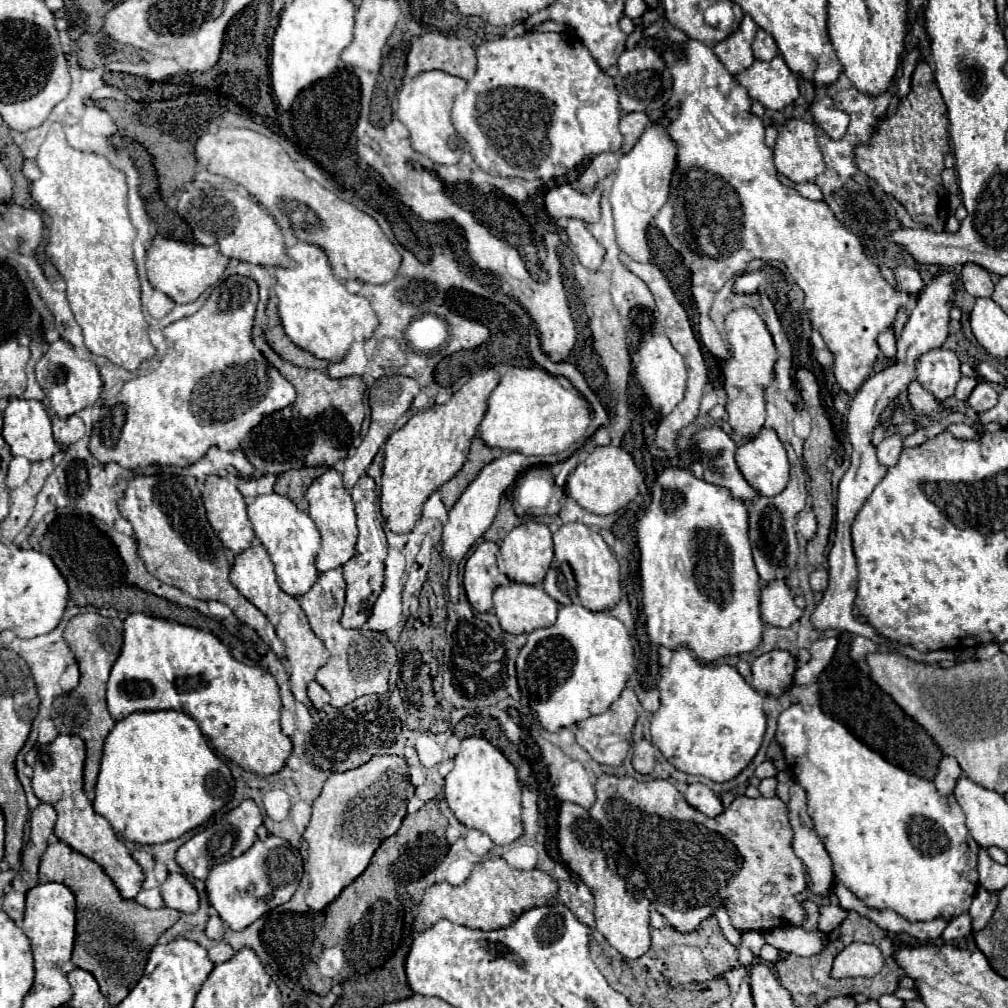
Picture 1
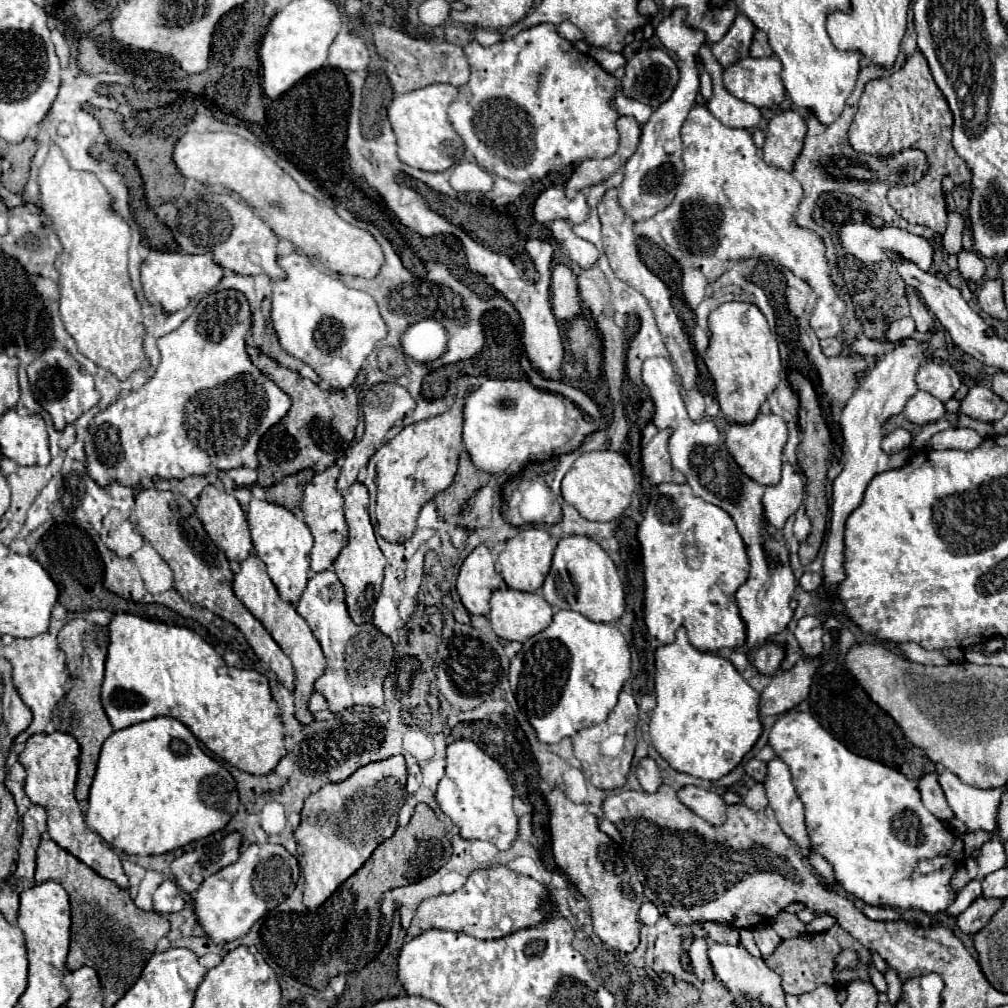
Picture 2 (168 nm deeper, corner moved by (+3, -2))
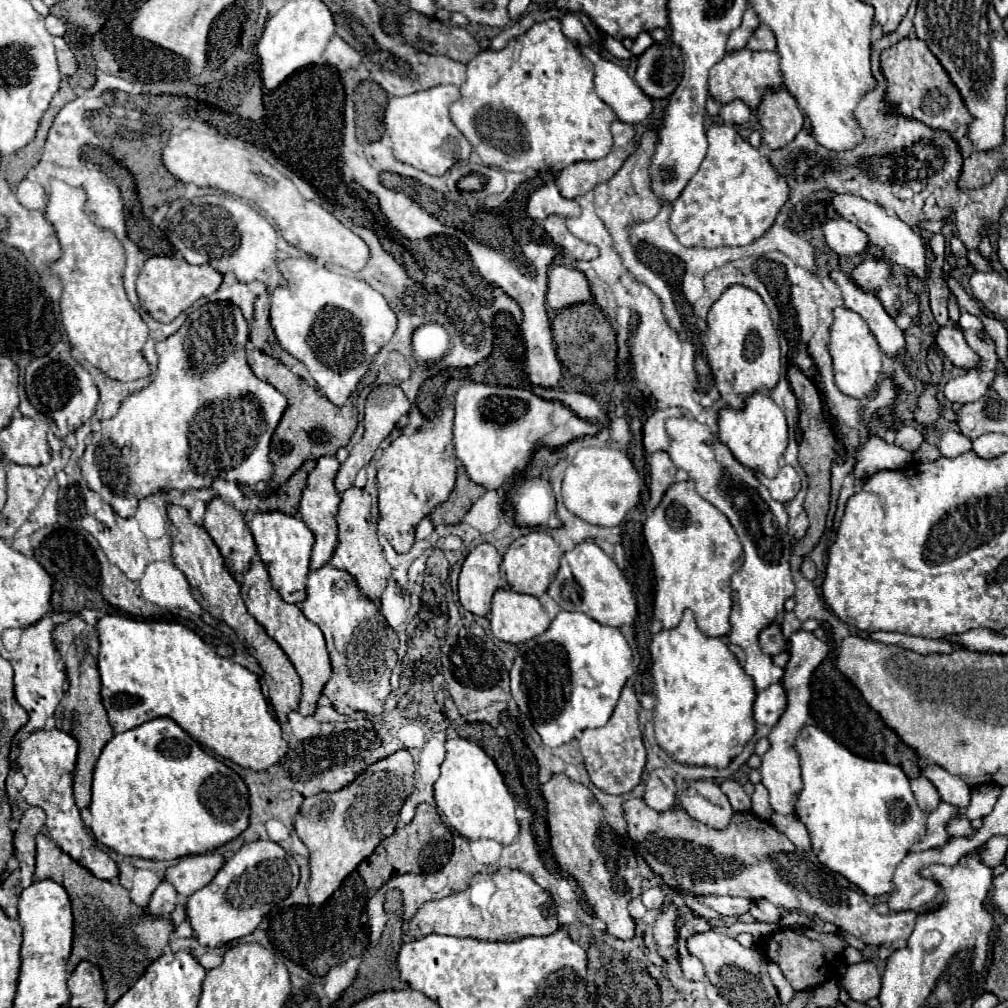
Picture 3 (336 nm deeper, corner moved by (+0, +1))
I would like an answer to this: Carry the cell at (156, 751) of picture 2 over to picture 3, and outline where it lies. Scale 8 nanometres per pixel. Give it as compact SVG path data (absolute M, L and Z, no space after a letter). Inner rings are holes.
M154 718L114 738L104 746L92 784L90 830L96 840L124 856L176 860L188 854L214 850L248 826L248 788L244 780L224 762L206 754L198 740L184 732L172 718Z

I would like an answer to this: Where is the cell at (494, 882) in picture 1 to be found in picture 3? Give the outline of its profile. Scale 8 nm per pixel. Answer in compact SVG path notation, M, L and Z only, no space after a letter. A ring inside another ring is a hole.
M522 870L476 874L464 892L426 902L410 920L408 936L418 940L428 934L472 936L478 940L518 940L524 936L548 936L558 930L556 904L534 878Z

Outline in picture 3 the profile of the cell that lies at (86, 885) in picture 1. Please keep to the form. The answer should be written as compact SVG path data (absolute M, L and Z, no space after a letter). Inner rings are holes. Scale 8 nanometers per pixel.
M38 834L36 836L36 867L34 876L36 880L48 878L48 880L60 882L68 890L68 896L72 898L72 913L74 917L72 954L68 958L68 970L74 970L76 964L82 962L82 960L94 962L100 968L102 978L106 982L106 1002L112 1006L124 992L128 992L138 982L138 978L146 972L146 966L150 962L154 962L164 952L164 948L166 948L166 944L170 940L170 934L174 932L172 922L168 918L156 918L156 916L152 918L152 916L148 916L144 908L138 908L130 900L128 890L122 884L96 878L90 870L86 870L74 858L64 854L46 834Z

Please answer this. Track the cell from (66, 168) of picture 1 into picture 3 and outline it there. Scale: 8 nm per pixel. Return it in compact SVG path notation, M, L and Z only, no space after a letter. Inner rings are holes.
M58 178L50 180L46 218L56 228L62 244L62 256L50 266L50 270L60 276L64 286L60 296L62 324L72 348L76 348L86 362L100 368L114 380L138 380L150 374L150 366L142 354L142 346L148 338L148 326L130 304L122 286L126 250L112 230L98 228L92 222L84 204L86 192L82 188L68 186Z

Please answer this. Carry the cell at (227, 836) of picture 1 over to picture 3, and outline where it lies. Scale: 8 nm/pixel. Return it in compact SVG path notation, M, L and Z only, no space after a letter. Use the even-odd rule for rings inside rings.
M218 852L184 856L178 860L178 864L174 864L166 870L164 880L174 884L174 888L178 890L178 894L182 898L188 898L196 890L200 890L208 882L212 882L212 878L220 870L220 866L224 866L224 862L226 862L226 858Z

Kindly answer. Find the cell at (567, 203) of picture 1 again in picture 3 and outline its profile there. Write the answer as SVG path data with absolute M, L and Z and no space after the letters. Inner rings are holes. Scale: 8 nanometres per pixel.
M554 182L542 186L540 190L536 190L526 206L526 212L532 220L544 220L552 214L558 216L566 216L566 218L576 218L580 216L580 204L576 200L568 200L560 194L560 190L556 188Z

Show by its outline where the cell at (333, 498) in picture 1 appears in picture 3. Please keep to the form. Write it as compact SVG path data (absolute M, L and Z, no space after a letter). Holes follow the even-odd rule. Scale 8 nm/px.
M322 456L316 464L316 468L310 472L308 476L308 484L302 492L302 500L300 500L300 516L304 520L304 524L312 530L312 534L316 536L314 548L312 548L312 558L310 558L310 568L318 570L324 564L330 562L334 548L338 546L338 524L336 524L336 514L338 514L338 504L340 504L340 496L334 488L334 478L336 472L340 468L340 462L334 456Z

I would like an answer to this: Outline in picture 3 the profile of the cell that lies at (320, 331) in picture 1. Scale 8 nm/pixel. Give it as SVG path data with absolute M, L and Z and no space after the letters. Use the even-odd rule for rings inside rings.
M312 258L280 260L278 270L288 284L272 290L270 322L274 334L286 352L306 364L314 378L313 387L342 406L366 374L374 354L390 342L396 330L396 314L370 284L330 272Z

